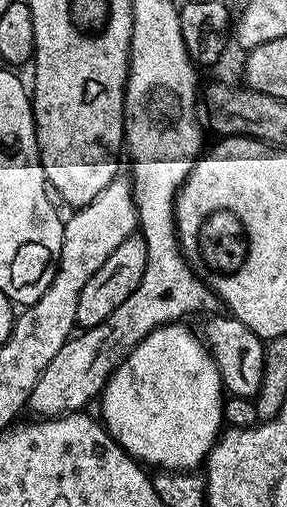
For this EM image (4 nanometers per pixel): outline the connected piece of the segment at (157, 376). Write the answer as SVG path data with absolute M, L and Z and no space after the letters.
M182 322L166 323L149 333L119 362L119 367L103 386L101 422L107 434L140 464L165 471L191 471L206 460L211 446L221 434L225 390L219 371L202 338Z

